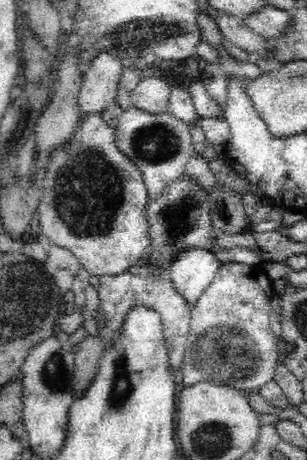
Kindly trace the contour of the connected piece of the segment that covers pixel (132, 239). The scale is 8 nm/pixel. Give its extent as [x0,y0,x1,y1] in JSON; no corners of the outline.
[38,114,152,278]

